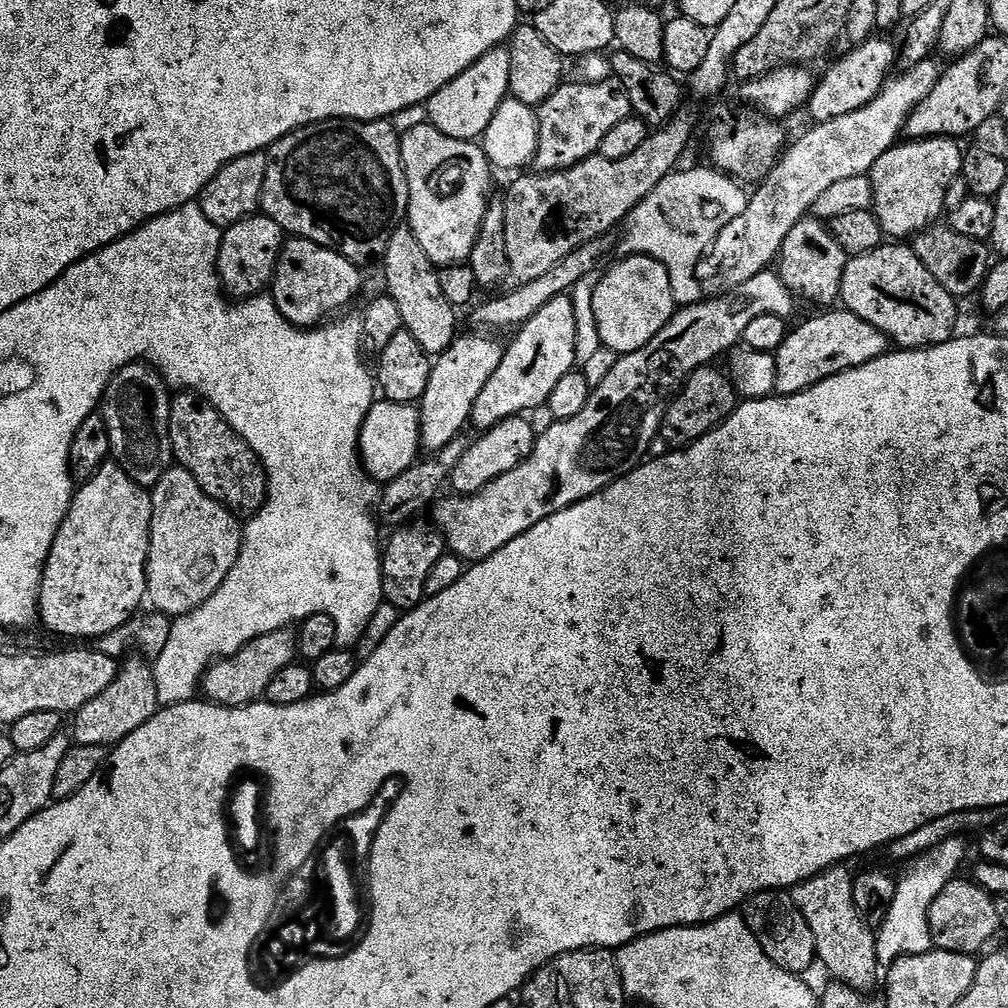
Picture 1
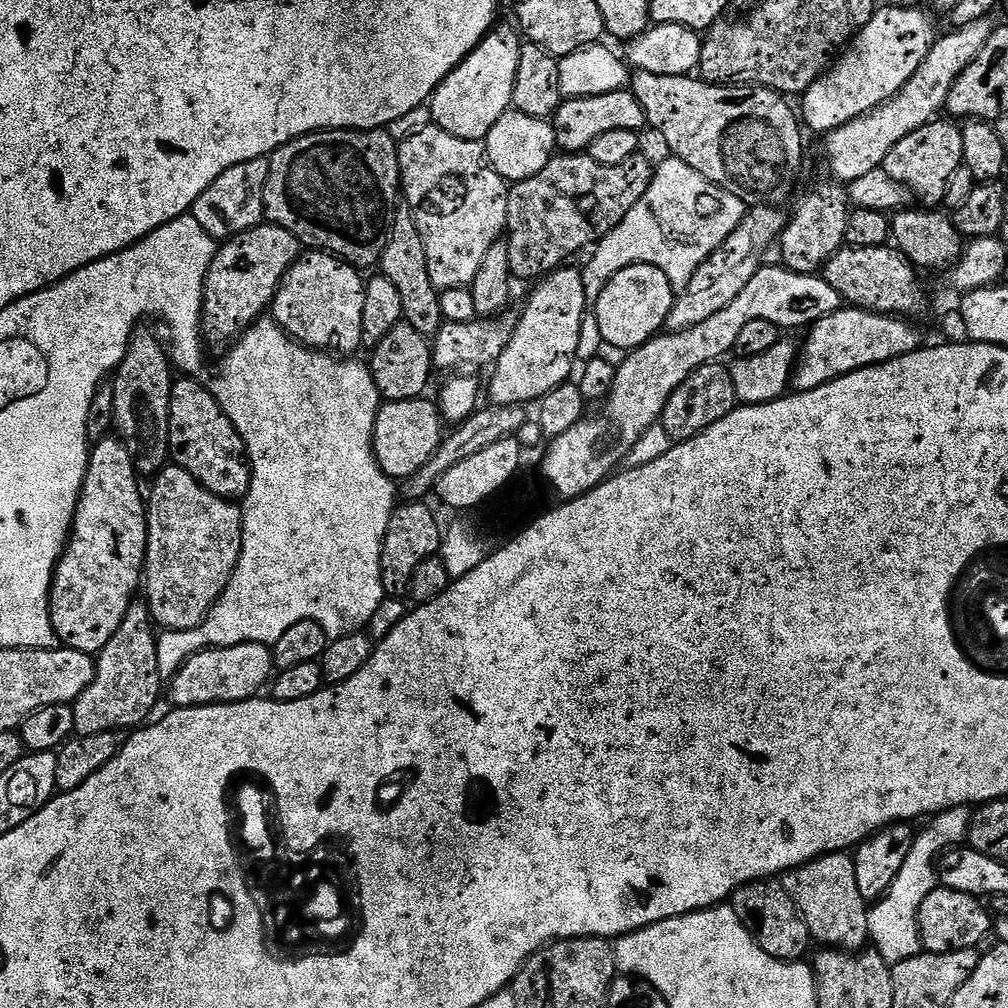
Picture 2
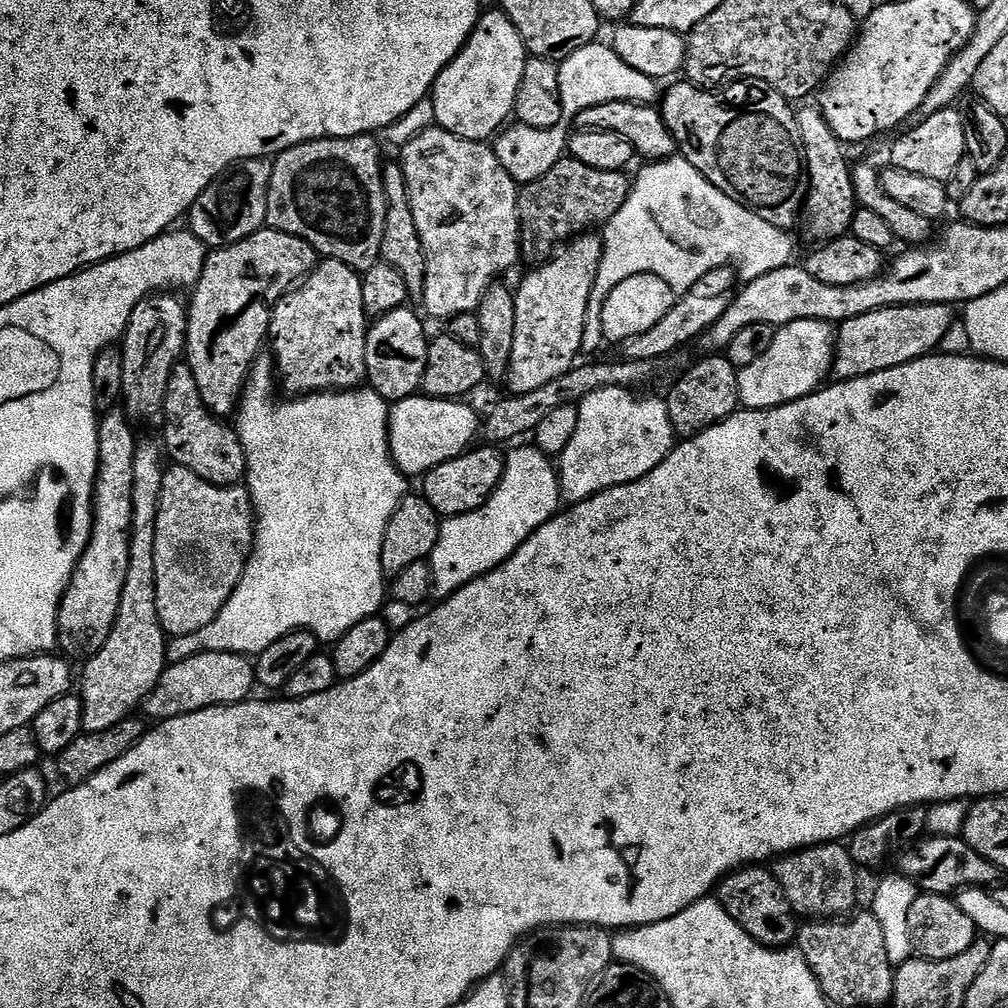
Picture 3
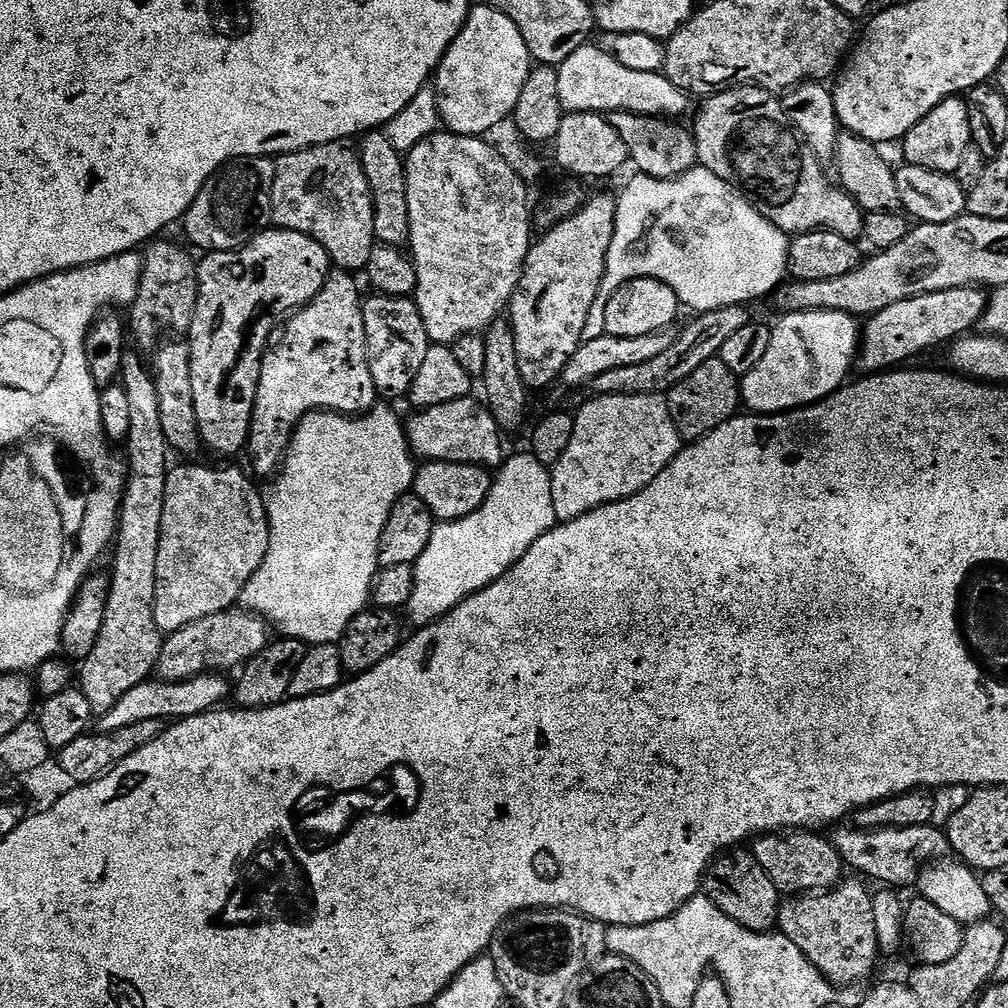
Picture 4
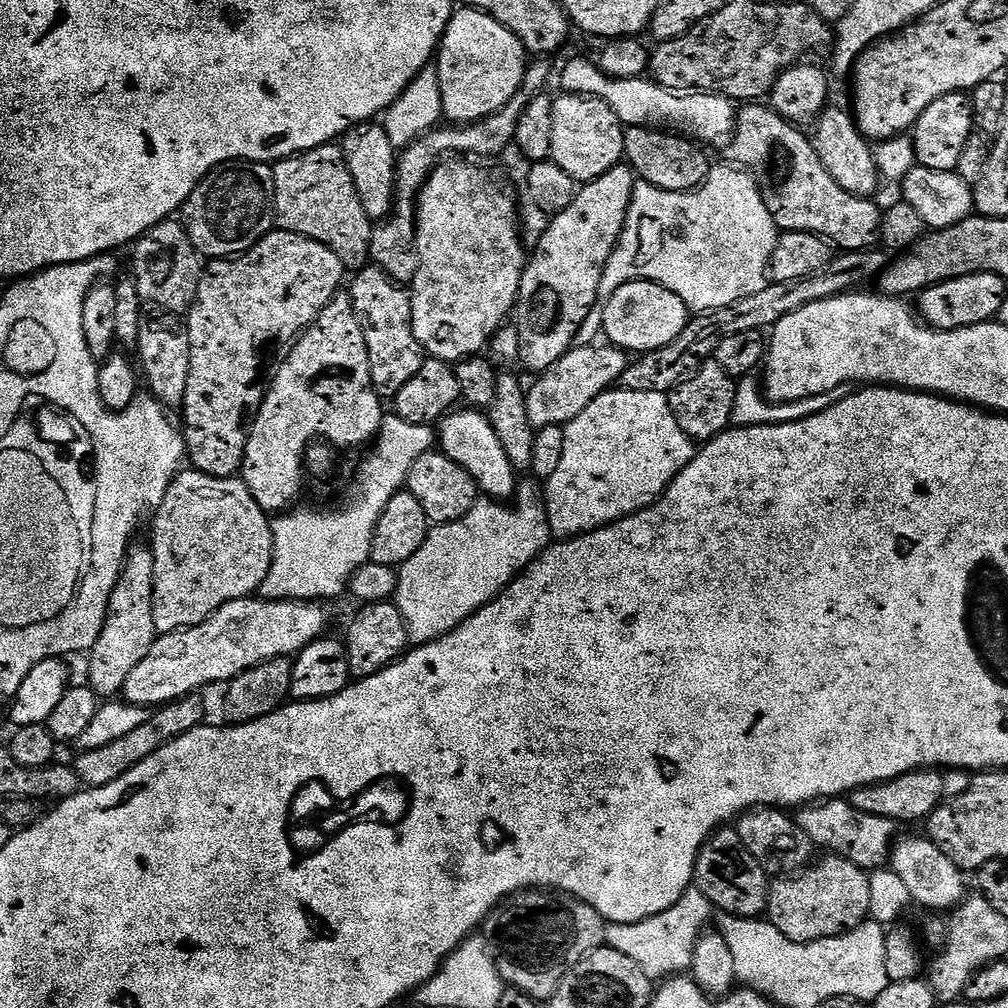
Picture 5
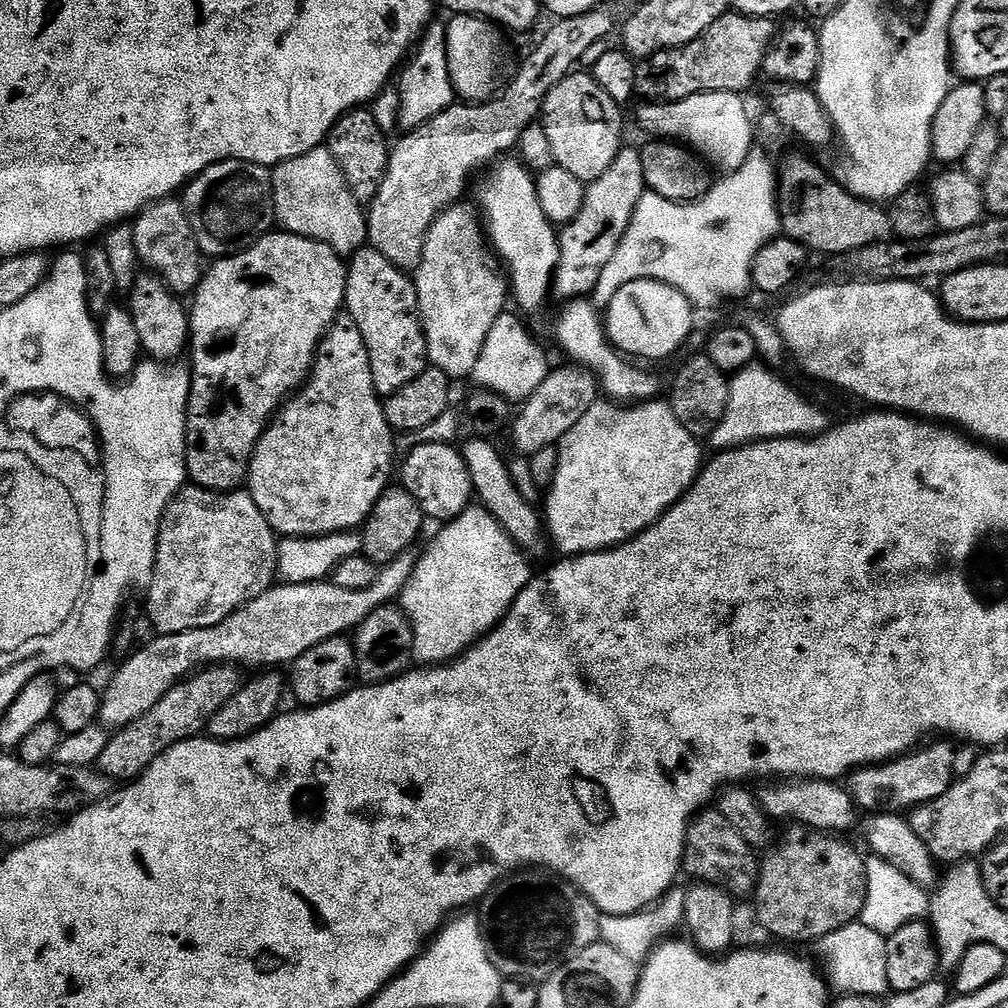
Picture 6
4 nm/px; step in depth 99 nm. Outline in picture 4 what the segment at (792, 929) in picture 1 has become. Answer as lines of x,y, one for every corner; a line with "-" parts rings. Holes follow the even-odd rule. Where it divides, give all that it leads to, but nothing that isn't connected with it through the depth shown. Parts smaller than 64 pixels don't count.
737,846
717,855
704,871
702,892
714,906
718,906
718,910
722,910
722,914
734,918
734,922
746,926
751,932
772,932
780,923
782,894
747,847

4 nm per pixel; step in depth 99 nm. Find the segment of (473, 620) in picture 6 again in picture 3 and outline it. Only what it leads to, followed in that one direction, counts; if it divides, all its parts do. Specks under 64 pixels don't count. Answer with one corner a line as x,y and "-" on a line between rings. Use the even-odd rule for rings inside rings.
535,446
515,448
505,455
504,473
492,497
478,510
449,517
441,523
438,542
428,560
433,589
439,597
452,596
463,584
505,564
522,542
561,511
557,465

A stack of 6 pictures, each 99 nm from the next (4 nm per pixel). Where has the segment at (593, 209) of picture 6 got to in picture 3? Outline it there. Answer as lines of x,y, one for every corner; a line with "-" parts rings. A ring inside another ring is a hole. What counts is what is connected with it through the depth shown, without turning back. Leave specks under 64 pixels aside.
585,234
563,245
551,260
533,267
532,273
515,289
516,321
514,322
514,354
510,354
510,366
506,377
507,391
513,396
530,394
546,382
562,378
562,374
574,367
581,355
582,334
586,326
586,310
590,306
590,294
594,290
594,278
598,278
598,266
602,262
604,242
599,235

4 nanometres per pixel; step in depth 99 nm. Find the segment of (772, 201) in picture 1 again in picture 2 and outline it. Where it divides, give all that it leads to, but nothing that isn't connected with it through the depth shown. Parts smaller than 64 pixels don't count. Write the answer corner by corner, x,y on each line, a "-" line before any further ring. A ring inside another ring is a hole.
991,19
972,22
970,26
956,28
949,36
941,35
922,66
910,78
903,90
880,108
875,108
867,116
851,120
846,126
827,133
824,144
824,156
828,159
828,168
835,179
840,182
851,182
862,178
862,174
870,174
870,170
881,167
884,160
914,130
926,126
937,119
945,111
948,95
952,87
970,62
978,58
978,54
992,37
994,24
-
755,205
742,222
735,228
734,234
726,238
722,244
694,272
685,293
681,293
674,301
670,314
667,316
665,329
668,332
681,332
684,329
701,325
707,319
724,310
746,288
754,274
765,265
768,252
784,233
789,217
784,216
785,209
775,205

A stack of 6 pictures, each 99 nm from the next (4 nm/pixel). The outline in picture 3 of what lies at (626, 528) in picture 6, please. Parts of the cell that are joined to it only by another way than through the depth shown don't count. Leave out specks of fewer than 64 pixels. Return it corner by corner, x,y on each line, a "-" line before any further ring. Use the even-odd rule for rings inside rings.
604,387
588,394
577,405
578,427
574,429
574,438
570,438
570,446
558,457
558,475
560,477
560,494
565,501
581,504
602,490
610,490
614,486
622,486
650,474
654,466
658,466
676,447
678,437
670,422
668,403
665,399
640,398
626,388

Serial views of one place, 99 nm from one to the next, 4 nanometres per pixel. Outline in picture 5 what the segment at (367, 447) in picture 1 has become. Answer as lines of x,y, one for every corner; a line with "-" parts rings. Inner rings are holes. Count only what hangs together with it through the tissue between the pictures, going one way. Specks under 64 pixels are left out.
449,411
448,415
439,421
439,451
454,462
458,462
458,466
465,468
474,478
477,489
485,497
497,502
511,501
518,487
518,473
513,468
510,458
506,458
506,450
502,450
502,442
498,442
498,434
494,434
494,426
483,411
460,411

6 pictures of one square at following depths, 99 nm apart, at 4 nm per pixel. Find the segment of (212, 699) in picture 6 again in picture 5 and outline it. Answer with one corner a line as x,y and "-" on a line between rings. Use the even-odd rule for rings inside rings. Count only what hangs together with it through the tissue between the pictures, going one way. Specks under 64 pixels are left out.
193,694
184,696
180,700
174,700
171,704
155,709
149,715
148,720
142,722
142,726
138,726
138,730
130,730
130,734
126,734
126,738
118,738
114,742
110,742
110,746
102,746
100,750
80,752
77,760
74,761
74,767
81,785
90,788
106,786
110,782
122,778
122,774
126,774
126,770
138,766
138,762
150,758
150,754
154,754
154,750
166,746
171,740
190,730
201,727
205,723
206,717
204,717
204,704
199,700
200,698
199,695

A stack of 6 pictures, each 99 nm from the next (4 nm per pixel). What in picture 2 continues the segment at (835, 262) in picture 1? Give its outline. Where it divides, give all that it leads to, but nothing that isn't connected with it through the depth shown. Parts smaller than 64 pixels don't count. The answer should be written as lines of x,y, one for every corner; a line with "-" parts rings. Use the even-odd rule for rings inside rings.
831,183
816,184
801,198
796,213
791,213
788,225
779,238
778,252
780,248
783,267
789,268
791,272
807,276
819,273
828,259
845,247
844,235
850,215
848,189
843,183

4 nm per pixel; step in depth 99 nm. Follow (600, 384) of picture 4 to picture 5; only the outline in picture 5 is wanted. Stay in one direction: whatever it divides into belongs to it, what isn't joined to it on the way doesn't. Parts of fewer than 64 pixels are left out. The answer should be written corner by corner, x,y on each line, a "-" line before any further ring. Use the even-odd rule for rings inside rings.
879,247
863,248
857,252
841,251
833,255
832,261
825,268
814,274
794,278
794,282
765,283
760,292
750,294
750,298
738,298
738,302
730,306
722,306
714,309
713,312
693,315
688,325
682,330
682,334
674,338
674,342
658,350
639,353
621,374
618,381
619,387
626,391
670,393
715,353
718,342
722,342
722,338
730,338
730,334
738,334
742,330
755,332
771,330
776,327
779,320
786,318
786,314
794,314
794,310
802,310
802,306
829,300
831,296
845,295
867,285
864,284
867,280
875,281
889,263
889,253

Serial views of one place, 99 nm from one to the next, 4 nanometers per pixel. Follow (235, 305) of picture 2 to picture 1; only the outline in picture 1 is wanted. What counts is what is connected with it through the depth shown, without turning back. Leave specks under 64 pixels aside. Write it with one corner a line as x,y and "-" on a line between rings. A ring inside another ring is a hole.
263,214
248,216
242,222
223,229
216,270
220,273
220,283
225,293
237,301
261,295
271,285
285,239
282,226

